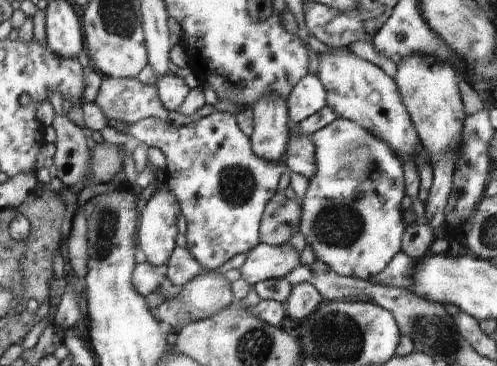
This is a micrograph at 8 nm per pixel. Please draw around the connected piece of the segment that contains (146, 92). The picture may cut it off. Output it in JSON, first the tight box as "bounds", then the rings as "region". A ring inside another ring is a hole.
{"bounds":[93,76,167,123],"region":[[[103,76],[98,95],[93,101],[108,119],[122,121],[122,123],[138,123],[144,118],[155,117],[156,119],[166,119],[167,108],[163,106],[159,98],[158,88],[155,85],[144,85],[136,77],[114,78]]]}

